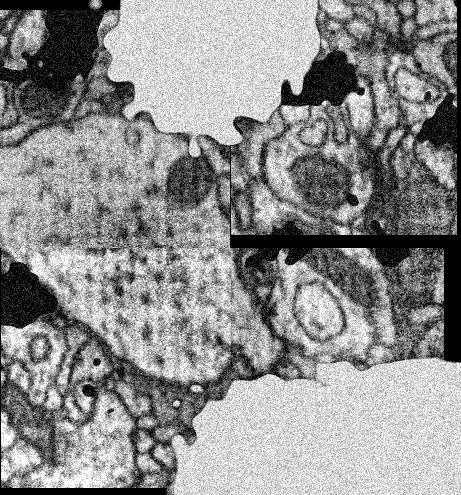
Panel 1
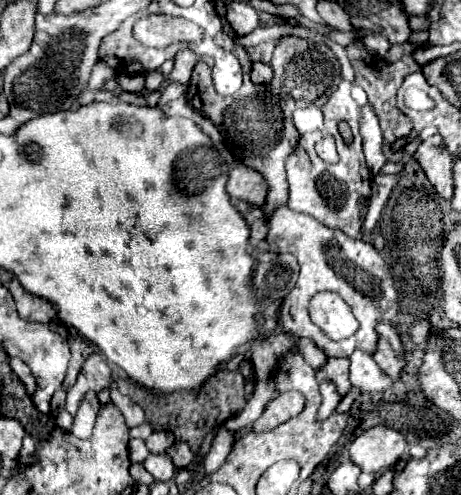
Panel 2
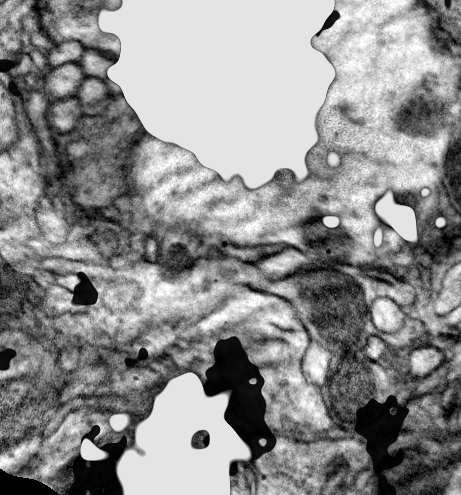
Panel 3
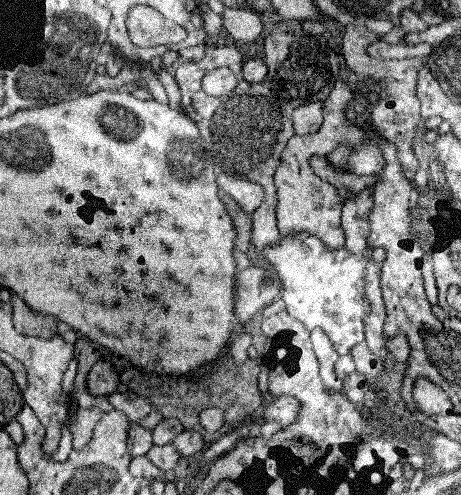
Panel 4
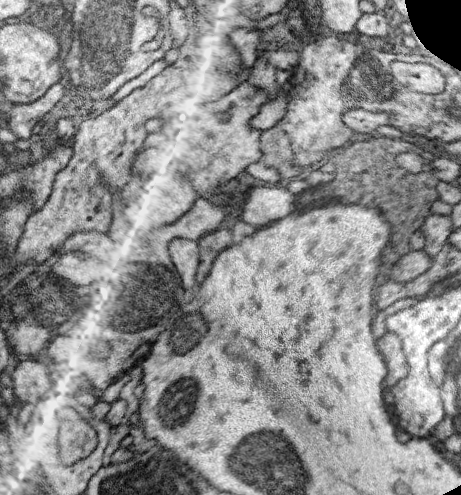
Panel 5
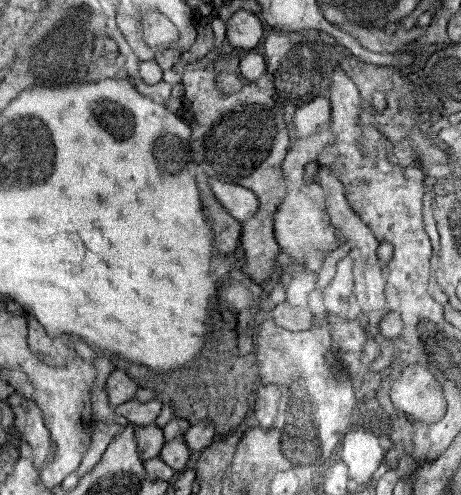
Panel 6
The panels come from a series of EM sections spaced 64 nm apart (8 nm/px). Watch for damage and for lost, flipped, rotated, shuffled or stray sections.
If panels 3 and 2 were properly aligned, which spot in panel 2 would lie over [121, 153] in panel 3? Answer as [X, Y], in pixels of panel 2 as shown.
[191, 392]

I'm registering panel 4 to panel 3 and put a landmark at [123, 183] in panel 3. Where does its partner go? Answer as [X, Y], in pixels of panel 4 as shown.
[224, 370]

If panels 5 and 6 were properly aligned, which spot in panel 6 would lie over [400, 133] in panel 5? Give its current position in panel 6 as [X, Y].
[249, 425]

